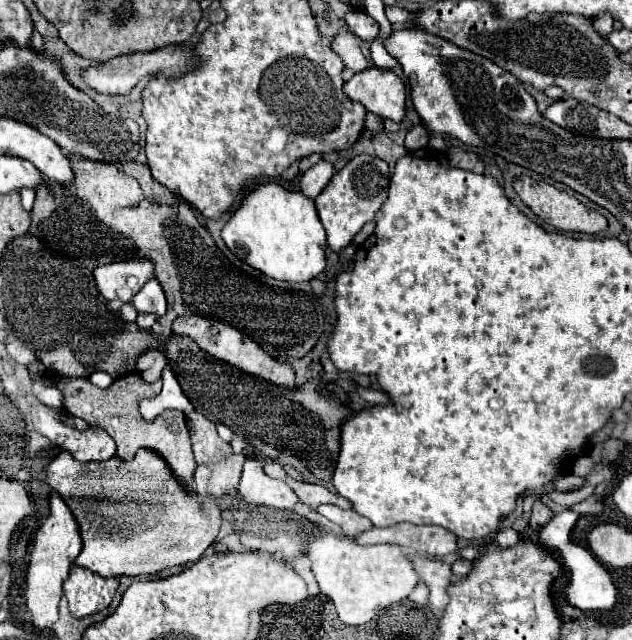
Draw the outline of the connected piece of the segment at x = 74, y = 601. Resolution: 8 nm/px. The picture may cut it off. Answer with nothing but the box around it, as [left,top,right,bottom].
[63,565,119,619]

